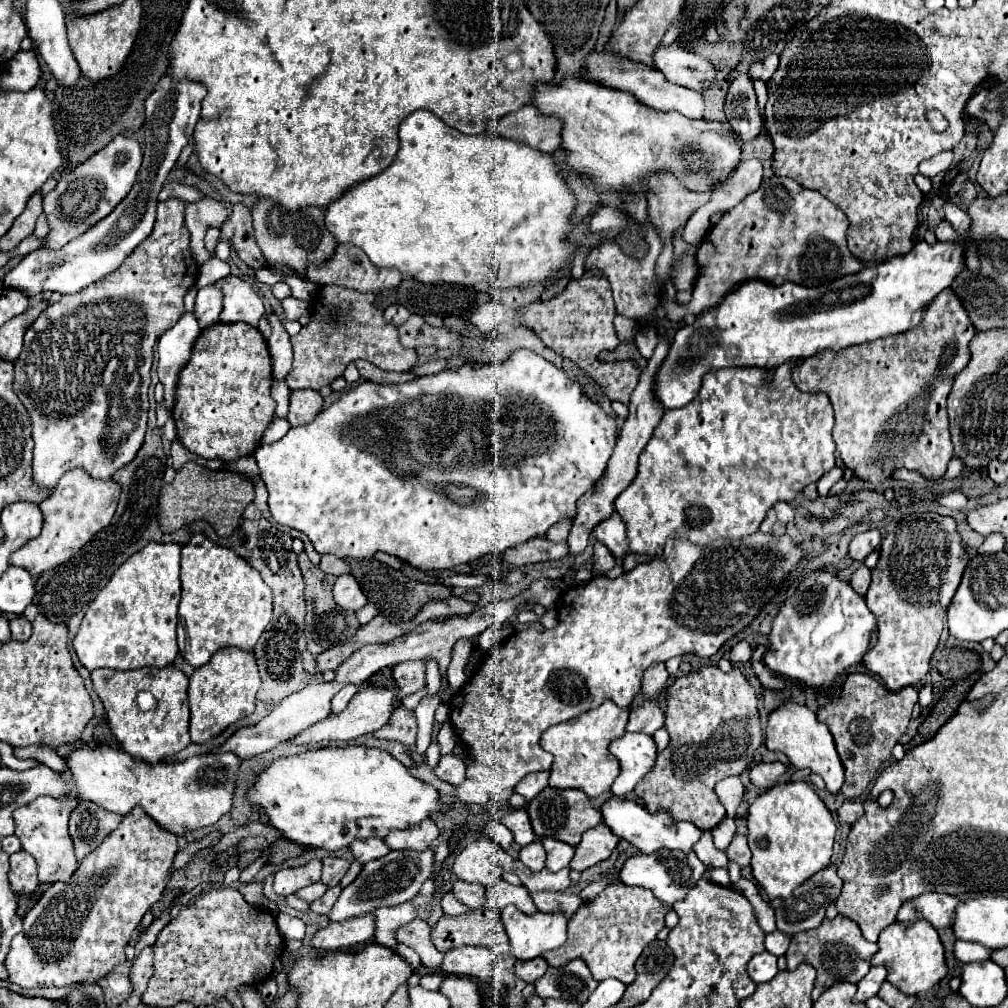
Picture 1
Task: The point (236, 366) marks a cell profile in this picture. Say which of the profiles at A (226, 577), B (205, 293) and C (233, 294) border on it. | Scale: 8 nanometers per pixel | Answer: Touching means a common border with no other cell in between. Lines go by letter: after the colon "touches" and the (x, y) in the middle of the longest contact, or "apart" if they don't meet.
A: apart
B: touches (211, 325)
C: touches (238, 321)

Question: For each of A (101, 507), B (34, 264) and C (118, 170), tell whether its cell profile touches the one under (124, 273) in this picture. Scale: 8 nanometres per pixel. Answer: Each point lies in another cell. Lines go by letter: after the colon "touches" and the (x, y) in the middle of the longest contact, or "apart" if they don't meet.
A: touches (85, 472)
B: touches (123, 261)
C: apart

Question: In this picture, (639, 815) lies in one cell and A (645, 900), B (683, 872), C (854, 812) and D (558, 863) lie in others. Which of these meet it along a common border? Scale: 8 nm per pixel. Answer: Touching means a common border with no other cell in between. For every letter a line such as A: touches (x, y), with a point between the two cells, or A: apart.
A: apart
B: touches (668, 849)
C: apart
D: apart

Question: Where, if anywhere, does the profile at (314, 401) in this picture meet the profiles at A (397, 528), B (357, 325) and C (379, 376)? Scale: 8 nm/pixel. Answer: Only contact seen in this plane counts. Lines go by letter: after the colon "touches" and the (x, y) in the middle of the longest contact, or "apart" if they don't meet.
A: touches (309, 422)
B: touches (306, 388)
C: apart

